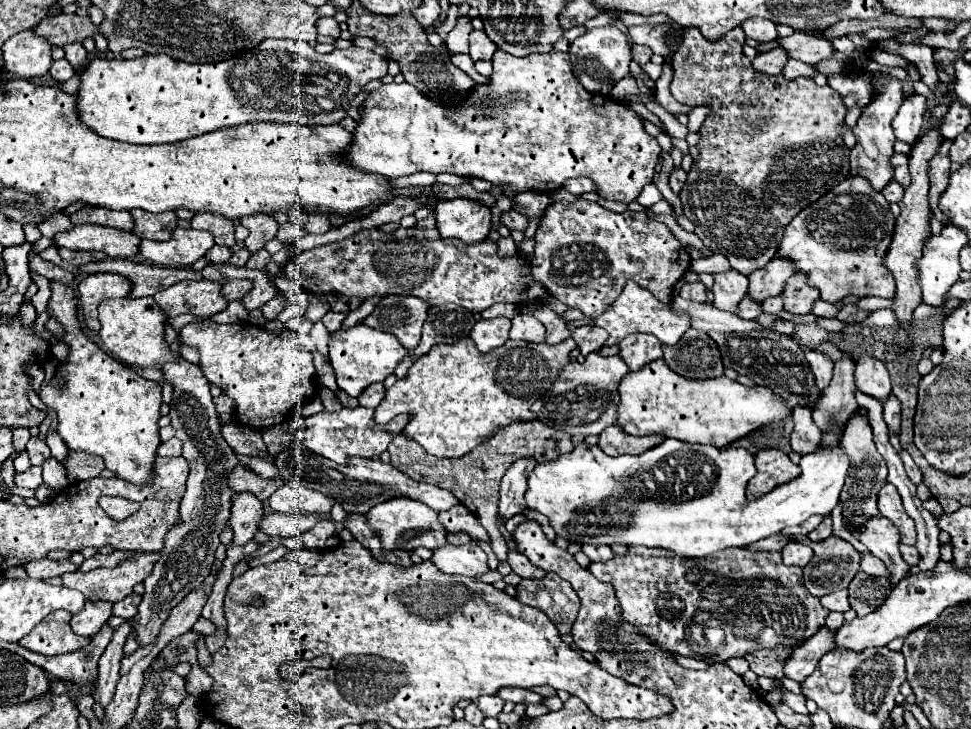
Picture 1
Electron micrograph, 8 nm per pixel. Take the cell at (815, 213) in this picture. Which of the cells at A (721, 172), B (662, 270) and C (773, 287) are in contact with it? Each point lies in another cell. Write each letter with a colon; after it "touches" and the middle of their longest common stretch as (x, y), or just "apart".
A: touches (804, 208)
B: apart
C: touches (789, 261)

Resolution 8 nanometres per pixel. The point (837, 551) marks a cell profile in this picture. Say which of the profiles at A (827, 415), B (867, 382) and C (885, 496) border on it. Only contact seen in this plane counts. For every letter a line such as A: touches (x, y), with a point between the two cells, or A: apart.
A: apart
B: apart
C: apart

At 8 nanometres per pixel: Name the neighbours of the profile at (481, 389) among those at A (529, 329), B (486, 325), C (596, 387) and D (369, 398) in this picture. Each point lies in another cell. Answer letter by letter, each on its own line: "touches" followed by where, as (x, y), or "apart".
A: touches (527, 342)
B: touches (489, 350)
C: touches (547, 391)
D: touches (382, 399)

